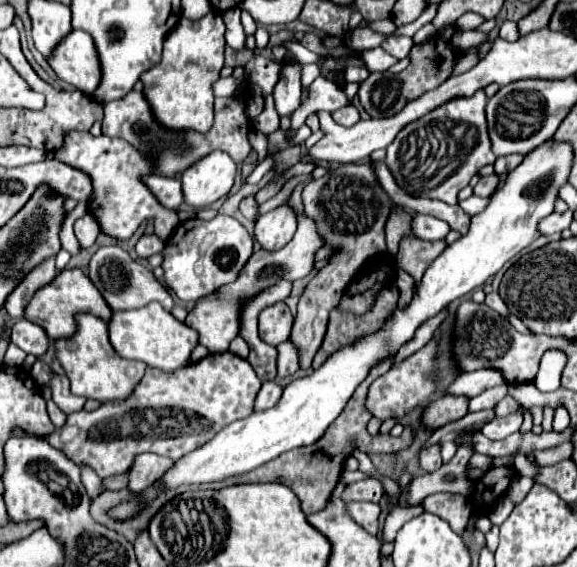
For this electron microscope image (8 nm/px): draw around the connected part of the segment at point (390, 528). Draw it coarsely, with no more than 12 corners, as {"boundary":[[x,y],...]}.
{"boundary":[[400,506],[388,514],[383,524],[383,542],[393,542],[397,531],[420,506],[400,512]]}

